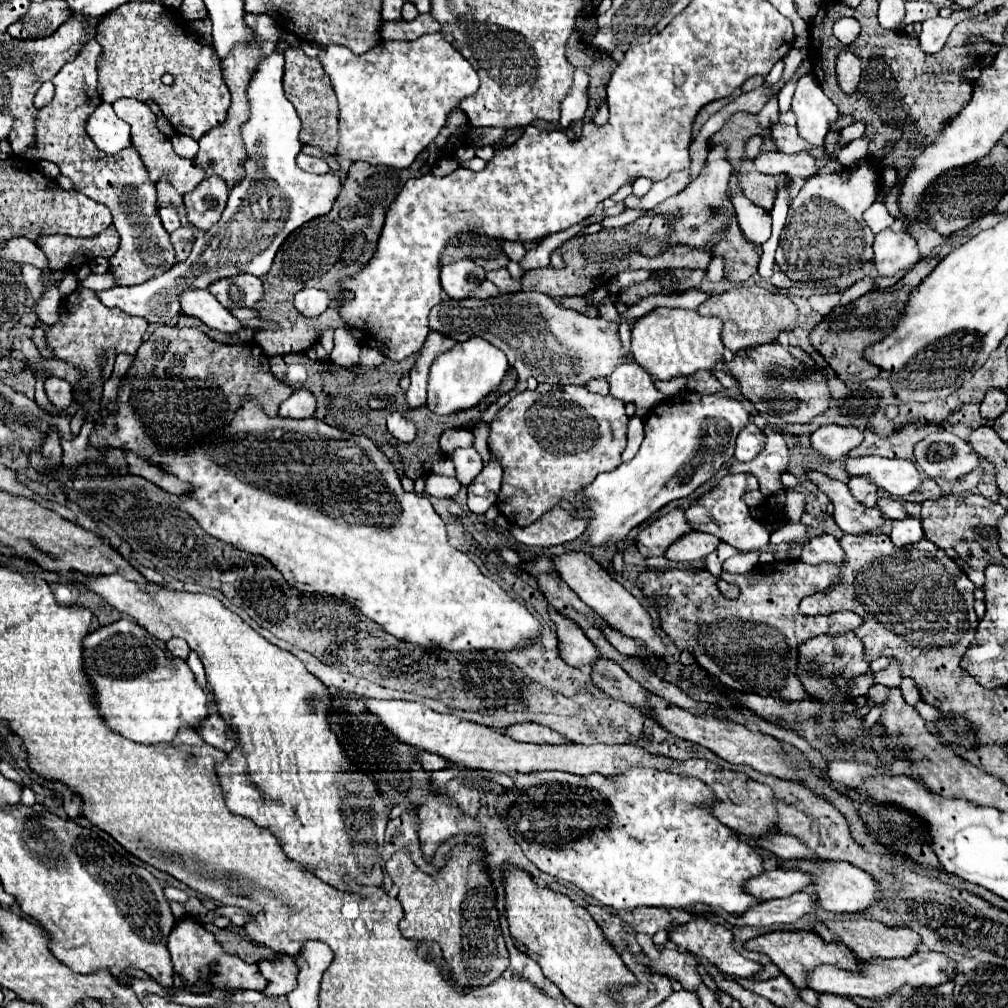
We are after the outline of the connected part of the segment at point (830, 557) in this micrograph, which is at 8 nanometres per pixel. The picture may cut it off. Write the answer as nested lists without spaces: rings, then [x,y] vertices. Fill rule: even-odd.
[[[822,534],[822,536],[810,538],[808,544],[804,544],[800,560],[808,562],[808,564],[832,562],[832,564],[840,566],[840,562],[844,560],[844,550],[840,548],[838,540],[832,534]]]

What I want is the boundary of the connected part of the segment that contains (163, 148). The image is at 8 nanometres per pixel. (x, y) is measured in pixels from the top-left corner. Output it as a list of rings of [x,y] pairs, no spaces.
[[[120,98],[112,106],[114,106],[114,112],[118,114],[118,118],[122,118],[124,122],[130,124],[132,144],[140,152],[140,158],[142,158],[144,168],[148,170],[148,176],[150,176],[152,182],[158,182],[162,176],[168,176],[168,182],[176,188],[178,194],[186,194],[186,192],[194,190],[200,184],[200,180],[204,178],[204,168],[198,166],[194,160],[182,158],[174,152],[172,144],[170,144],[170,138],[164,136],[160,130],[156,130],[156,124],[154,124],[156,114],[144,102],[136,100],[136,98]]]

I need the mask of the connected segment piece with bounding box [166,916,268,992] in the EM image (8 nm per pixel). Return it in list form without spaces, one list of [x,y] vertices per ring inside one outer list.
[[[192,916],[176,920],[166,946],[174,962],[174,972],[182,978],[182,984],[186,988],[196,982],[208,982],[216,990],[230,992],[230,990],[264,990],[264,986],[268,984],[256,964],[246,964],[238,956],[226,954],[222,946],[216,942],[216,936],[204,930],[204,924],[200,920],[194,920]]]

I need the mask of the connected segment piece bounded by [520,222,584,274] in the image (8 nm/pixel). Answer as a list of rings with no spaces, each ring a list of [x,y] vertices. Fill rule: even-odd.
[[[580,222],[580,224],[572,226],[572,228],[564,230],[564,232],[550,234],[550,236],[548,236],[548,238],[544,238],[544,240],[542,240],[536,248],[528,250],[528,252],[526,252],[526,256],[524,256],[524,258],[522,258],[522,262],[520,262],[522,274],[526,274],[528,270],[534,270],[534,268],[544,268],[544,266],[548,266],[548,264],[550,264],[550,252],[552,252],[554,248],[558,248],[564,240],[568,240],[568,238],[576,236],[582,228],[584,228],[584,222]]]

